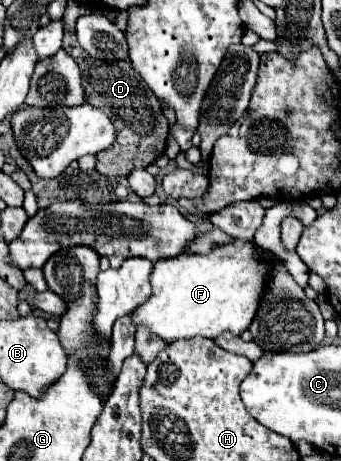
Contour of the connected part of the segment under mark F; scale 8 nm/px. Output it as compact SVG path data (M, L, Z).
M234 241L208 255L174 257L174 261L154 263L150 283L152 295L130 313L134 327L146 327L166 343L178 339L216 339L230 331L240 335L250 327L268 277L268 263L256 255L252 241Z

